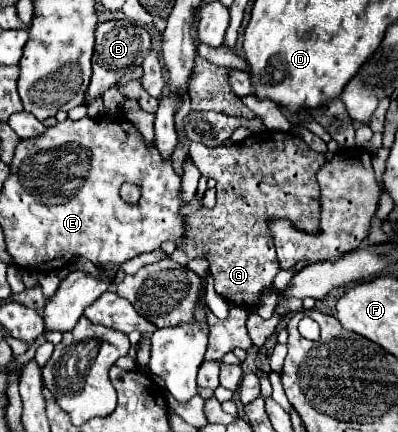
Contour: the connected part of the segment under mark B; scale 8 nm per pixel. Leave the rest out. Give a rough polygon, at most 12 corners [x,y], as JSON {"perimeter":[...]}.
{"perimeter":[[126,20],[96,26],[84,104],[100,98],[150,52],[150,34]]}

